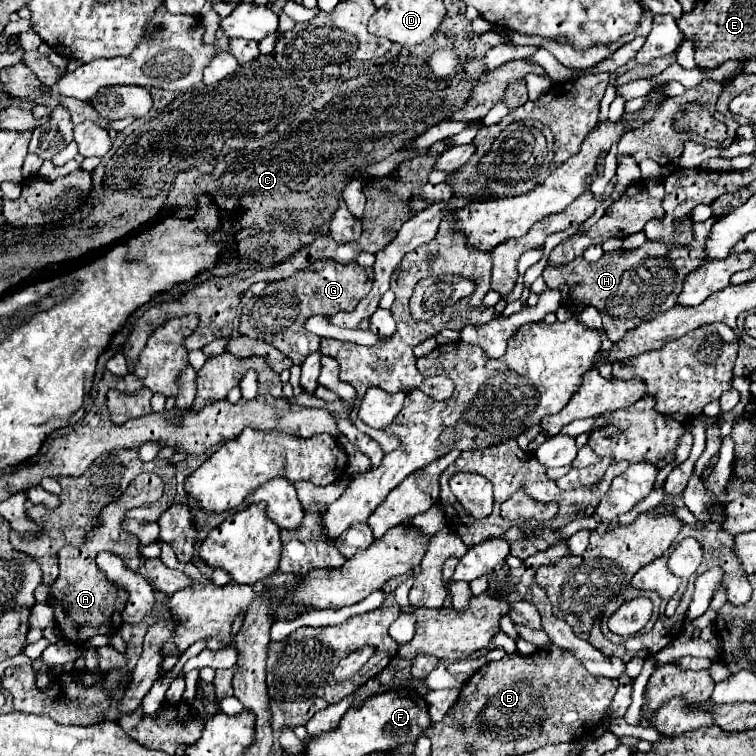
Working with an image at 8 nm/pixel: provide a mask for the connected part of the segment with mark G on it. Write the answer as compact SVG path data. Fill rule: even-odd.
M319 259L315 263L311 263L307 269L301 269L297 271L295 275L291 275L289 279L283 279L283 281L271 281L263 293L259 297L251 297L245 305L243 305L243 313L241 313L241 325L239 325L239 331L241 335L247 335L247 337L255 337L255 339L263 339L267 343L271 343L273 347L277 347L279 351L283 351L293 363L303 363L305 357L311 353L311 351L317 351L319 349L319 337L313 337L313 335L307 335L305 327L303 327L303 321L311 315L331 315L331 313L337 313L337 311L353 311L355 305L371 291L373 287L373 279L375 279L375 271L373 267L361 267L357 263L347 263L347 265L341 265L333 259Z

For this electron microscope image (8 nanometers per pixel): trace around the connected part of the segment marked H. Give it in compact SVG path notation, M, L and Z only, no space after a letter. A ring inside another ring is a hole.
M715 219L693 223L693 241L685 247L663 241L645 241L637 249L605 253L595 263L587 263L583 257L575 257L565 265L545 265L543 279L547 287L559 289L563 293L561 305L571 307L571 303L583 301L585 305L595 307L603 317L607 337L615 343L625 337L627 331L645 321L651 321L655 315L675 305L687 273L699 267L705 255L703 247L713 223Z

